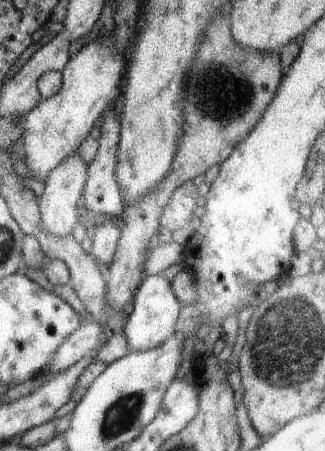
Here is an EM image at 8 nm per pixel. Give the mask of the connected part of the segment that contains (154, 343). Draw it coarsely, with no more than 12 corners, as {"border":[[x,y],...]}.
{"border":[[144,275],[124,336],[146,352],[174,336],[181,304],[162,275]]}

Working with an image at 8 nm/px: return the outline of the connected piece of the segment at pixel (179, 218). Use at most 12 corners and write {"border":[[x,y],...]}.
{"border":[[183,182],[169,198],[159,226],[174,232],[188,224],[198,190]]}

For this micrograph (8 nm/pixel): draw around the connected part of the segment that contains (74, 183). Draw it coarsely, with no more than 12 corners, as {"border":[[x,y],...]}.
{"border":[[68,154],[44,178],[42,228],[70,236],[83,220],[89,164]]}

